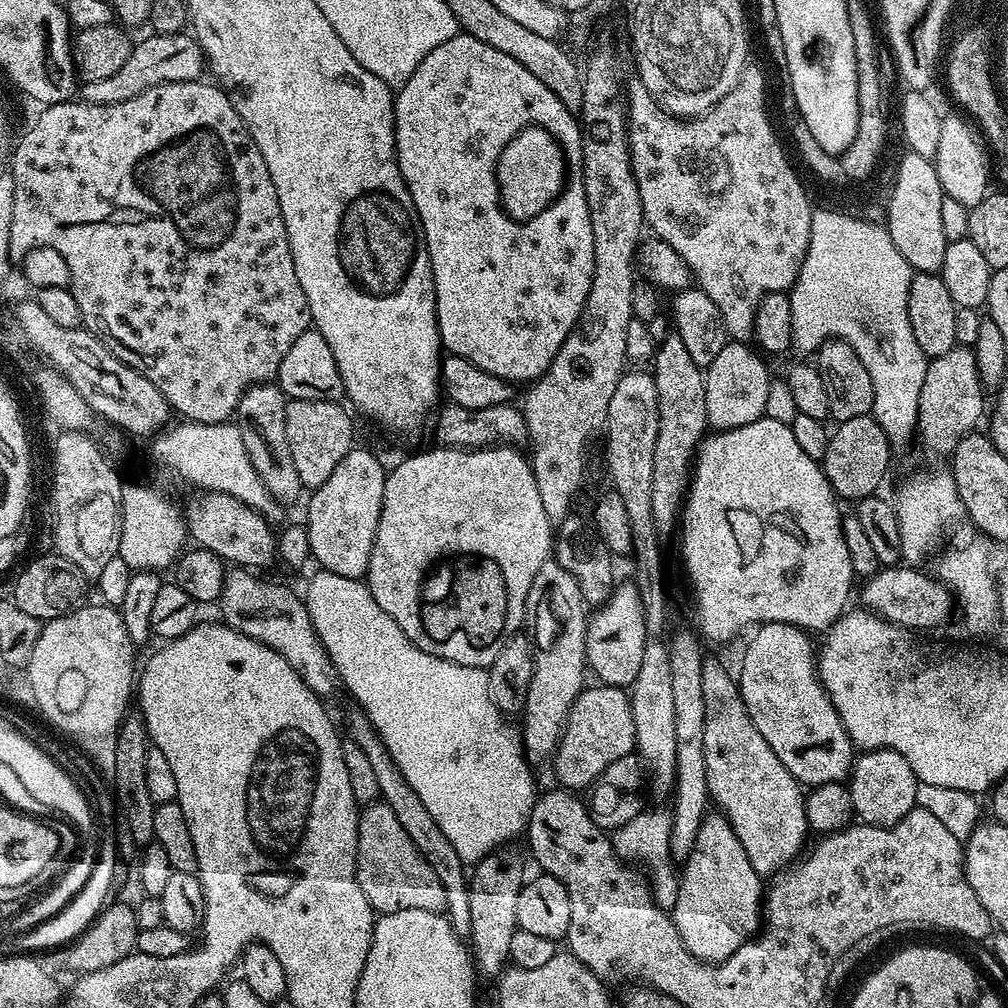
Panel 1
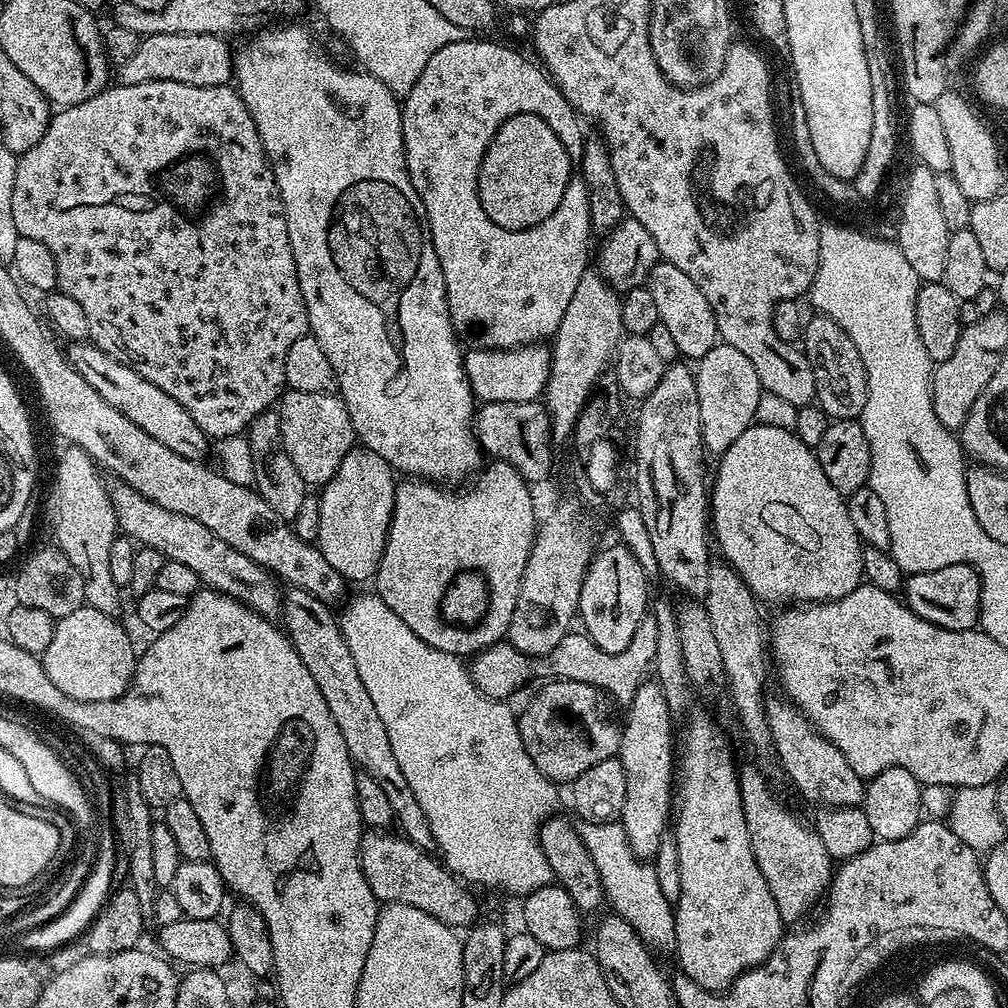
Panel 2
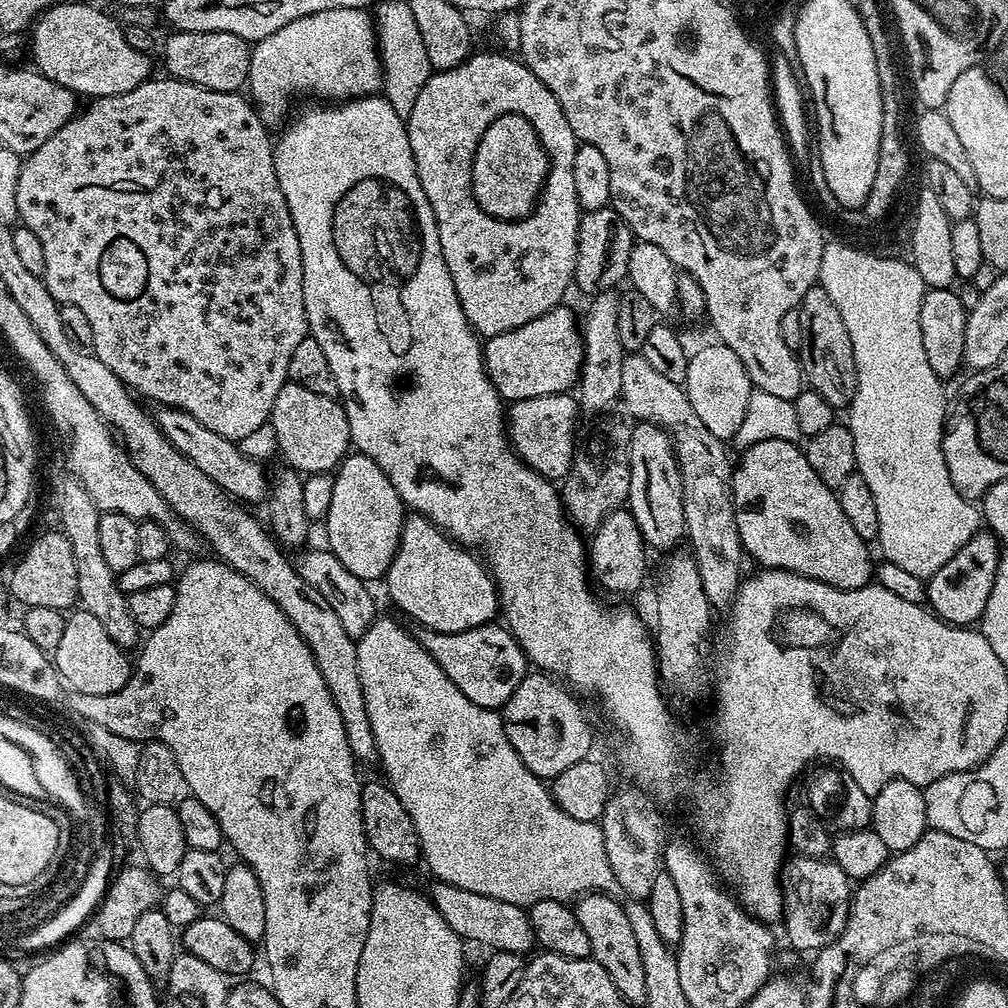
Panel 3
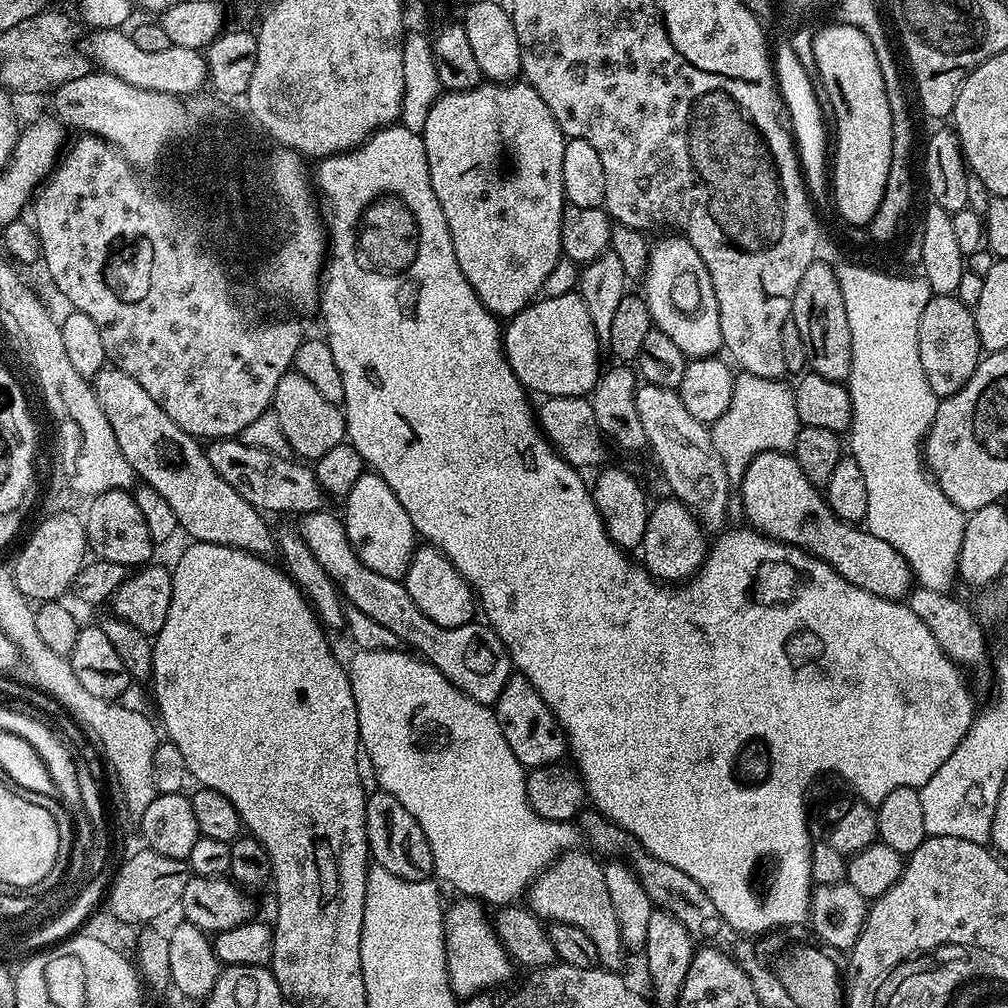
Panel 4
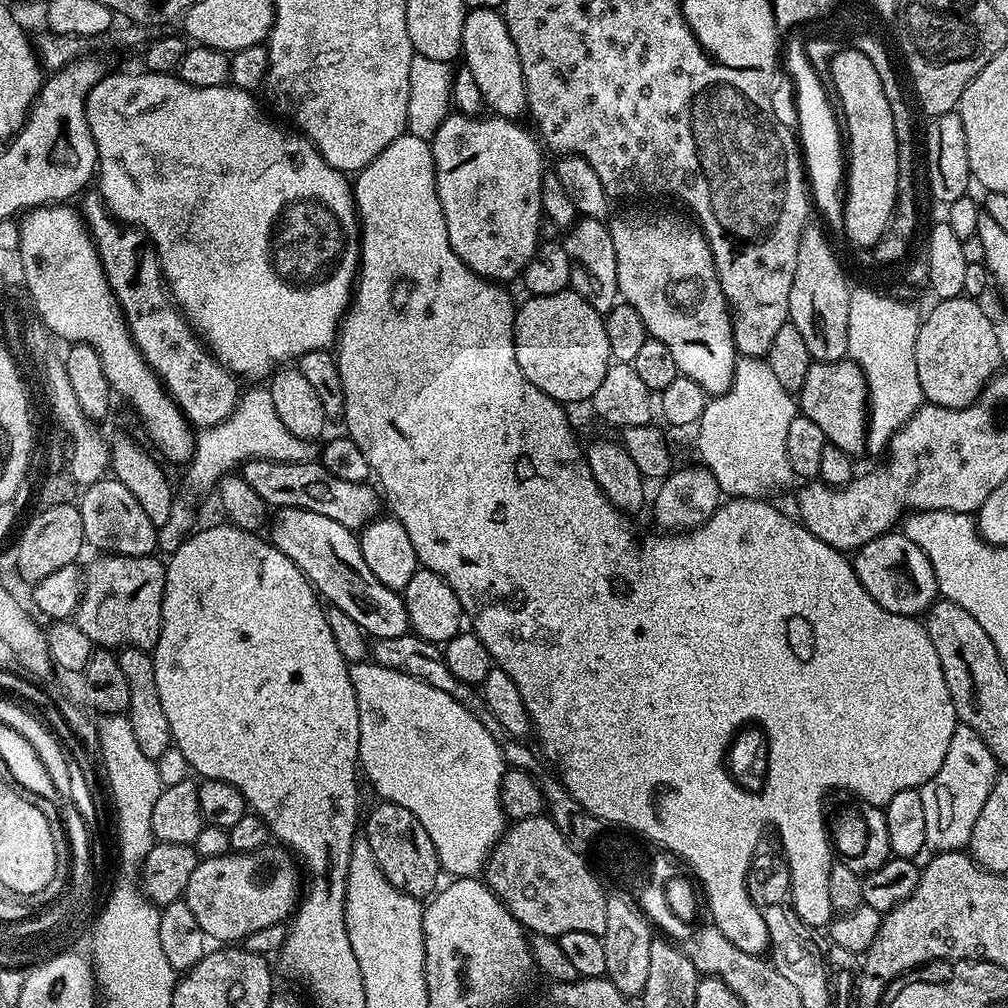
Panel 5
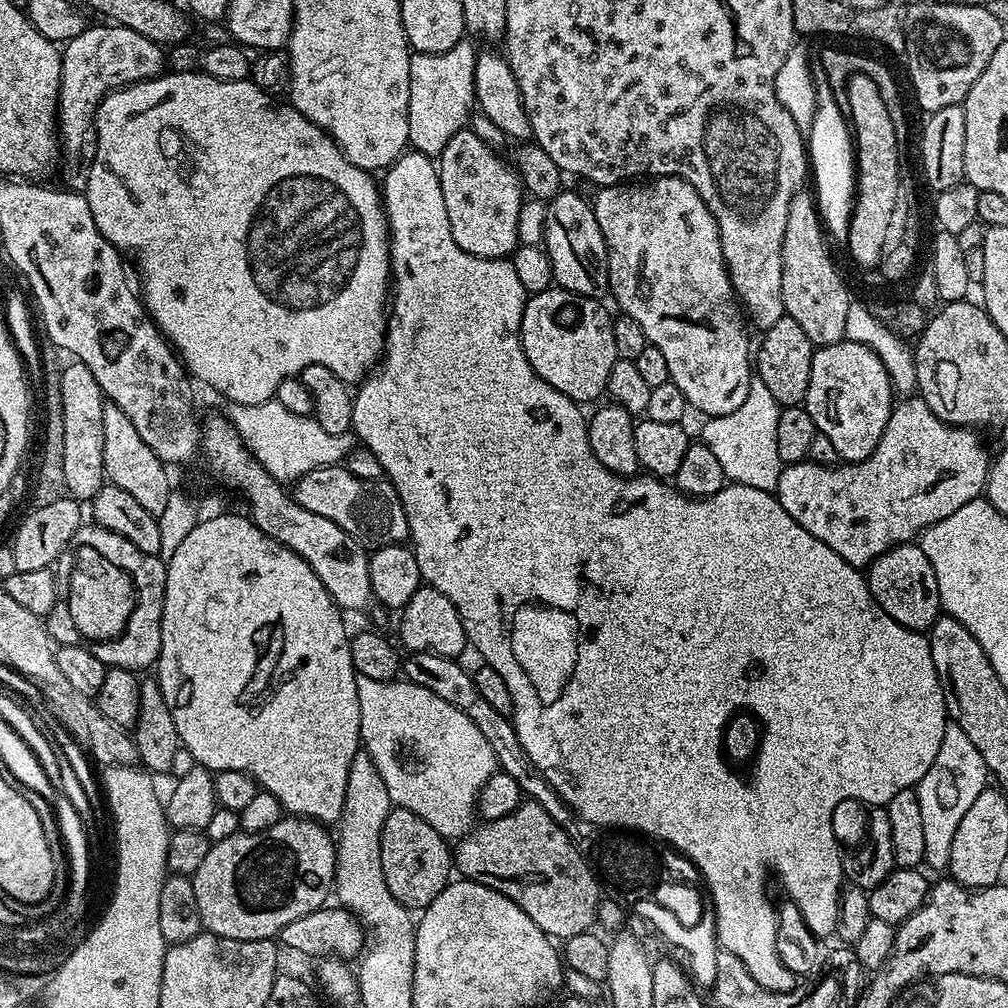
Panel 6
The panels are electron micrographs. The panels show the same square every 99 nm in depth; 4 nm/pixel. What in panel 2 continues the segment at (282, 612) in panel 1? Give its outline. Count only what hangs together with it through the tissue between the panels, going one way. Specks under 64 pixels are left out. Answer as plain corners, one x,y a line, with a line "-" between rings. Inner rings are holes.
116,482
111,485
112,505
119,531
137,545
153,548
163,554
165,560
183,562
200,576
209,589
241,600
247,608
252,608
259,616
276,618
282,612
282,588
277,577
266,571
258,562
246,558
242,550
222,542
214,530
202,526
195,518
186,518
174,510
150,502
129,484

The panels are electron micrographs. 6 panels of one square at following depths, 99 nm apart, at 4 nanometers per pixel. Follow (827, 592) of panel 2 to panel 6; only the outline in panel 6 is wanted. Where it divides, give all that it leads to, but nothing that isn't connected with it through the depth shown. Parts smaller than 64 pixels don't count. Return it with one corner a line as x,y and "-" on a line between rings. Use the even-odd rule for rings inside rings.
919,543
896,544
868,565
866,579
878,606
882,606
882,610
902,626
927,630
941,615
938,578
934,574
934,566
930,566
930,558
926,558

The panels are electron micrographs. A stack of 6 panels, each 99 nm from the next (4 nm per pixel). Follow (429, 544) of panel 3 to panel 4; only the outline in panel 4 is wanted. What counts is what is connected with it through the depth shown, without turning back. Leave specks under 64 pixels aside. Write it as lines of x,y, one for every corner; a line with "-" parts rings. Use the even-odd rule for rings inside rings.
417,547
402,583
410,598
414,598
414,606
418,606
418,610
422,610
422,614
426,614
430,622
438,622
438,626
453,628
470,624
475,617
472,615
477,615
478,601
471,586
466,582
466,578
462,578
452,561
447,560
438,548

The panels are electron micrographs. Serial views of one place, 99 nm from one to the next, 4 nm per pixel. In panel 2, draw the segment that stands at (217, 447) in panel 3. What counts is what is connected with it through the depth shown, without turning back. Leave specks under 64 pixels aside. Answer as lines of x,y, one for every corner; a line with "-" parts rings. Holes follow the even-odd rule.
73,341
67,347
66,355
76,371
102,398
106,398
106,402
110,402
110,406
114,406
114,410
126,414
126,418
130,418
134,426
146,430
150,438
162,442
162,446
174,450
174,454
182,454
182,458
187,460
205,459
204,455
207,454
210,444
209,437
205,436
194,418
190,418
190,414
186,414
186,410
182,410
182,406
174,402
170,394
158,390
154,382
146,382
142,374
130,370
130,366
122,366
122,362
110,358
110,354
106,354
91,342

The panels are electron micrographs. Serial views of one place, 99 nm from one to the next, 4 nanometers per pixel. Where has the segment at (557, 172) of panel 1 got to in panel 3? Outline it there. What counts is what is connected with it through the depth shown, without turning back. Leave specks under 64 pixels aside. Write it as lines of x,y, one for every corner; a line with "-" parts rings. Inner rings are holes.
502,115
487,127
475,151
472,193
478,204
492,217
519,219
531,209
531,199
544,188
547,173
546,152
530,122
522,115

